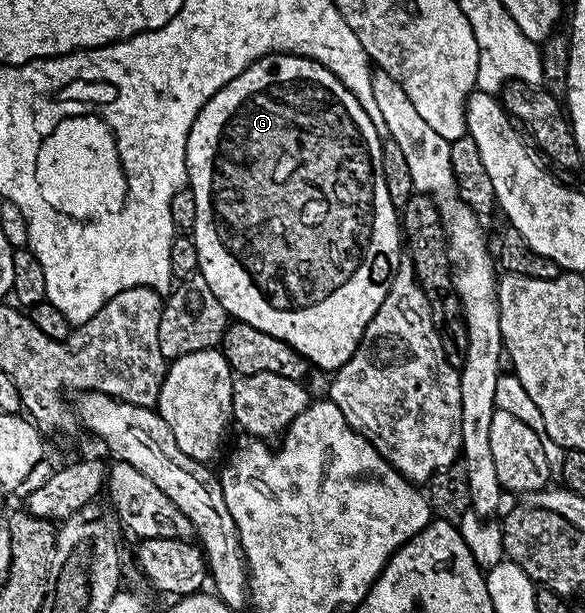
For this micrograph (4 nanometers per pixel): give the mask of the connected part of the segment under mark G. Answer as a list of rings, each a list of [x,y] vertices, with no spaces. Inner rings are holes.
[[[285,53],[265,55],[264,58],[257,59],[252,66],[246,67],[244,73],[240,73],[232,81],[228,81],[228,85],[224,85],[224,89],[217,91],[206,102],[204,109],[200,109],[200,113],[188,133],[186,173],[188,186],[196,197],[196,225],[192,232],[192,238],[196,245],[196,253],[198,254],[197,272],[208,281],[209,288],[219,298],[220,304],[223,305],[226,314],[229,315],[231,320],[247,323],[256,329],[264,329],[264,333],[272,333],[272,337],[280,337],[280,341],[292,345],[292,349],[299,351],[317,370],[319,367],[320,370],[327,371],[327,373],[333,373],[339,367],[343,367],[352,357],[352,353],[356,353],[356,349],[362,340],[364,329],[368,325],[368,321],[372,321],[372,317],[376,317],[376,309],[380,309],[380,301],[384,301],[388,289],[392,289],[392,281],[396,277],[398,266],[404,257],[404,236],[400,230],[400,215],[392,205],[392,200],[388,197],[388,189],[384,185],[384,168],[380,166],[382,140],[383,136],[376,129],[376,125],[372,125],[372,121],[368,121],[368,113],[364,113],[364,109],[360,109],[360,101],[356,101],[356,97],[352,97],[352,93],[348,93],[348,89],[344,89],[344,85],[340,85],[340,81],[332,72],[324,69],[324,65],[320,65],[314,59],[305,59],[303,55],[287,55]]]

